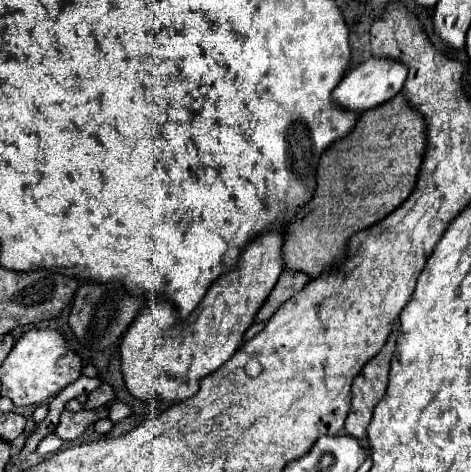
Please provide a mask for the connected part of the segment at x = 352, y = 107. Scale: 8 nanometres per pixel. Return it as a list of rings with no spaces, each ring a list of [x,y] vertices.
[[[368,58],[366,62],[362,62],[360,66],[356,66],[354,70],[350,70],[342,82],[336,86],[336,90],[332,92],[332,102],[344,110],[362,114],[366,110],[372,110],[376,106],[382,106],[384,102],[392,100],[400,90],[402,84],[406,80],[406,66],[402,62],[396,64],[396,60],[380,60],[380,58]]]

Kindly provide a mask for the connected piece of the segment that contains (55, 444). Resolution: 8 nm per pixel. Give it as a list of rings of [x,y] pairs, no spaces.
[[[48,434],[48,436],[38,444],[36,454],[38,454],[38,456],[46,456],[46,454],[58,450],[60,446],[62,446],[62,440],[60,440],[56,434]]]

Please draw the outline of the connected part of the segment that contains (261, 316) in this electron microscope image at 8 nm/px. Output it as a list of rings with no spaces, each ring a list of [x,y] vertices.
[[[284,270],[272,290],[272,294],[266,298],[266,304],[258,310],[256,318],[254,318],[254,324],[258,322],[268,322],[272,318],[272,314],[284,304],[288,302],[296,292],[300,292],[306,284],[308,284],[308,276],[304,276],[302,272],[290,272],[290,270]]]

